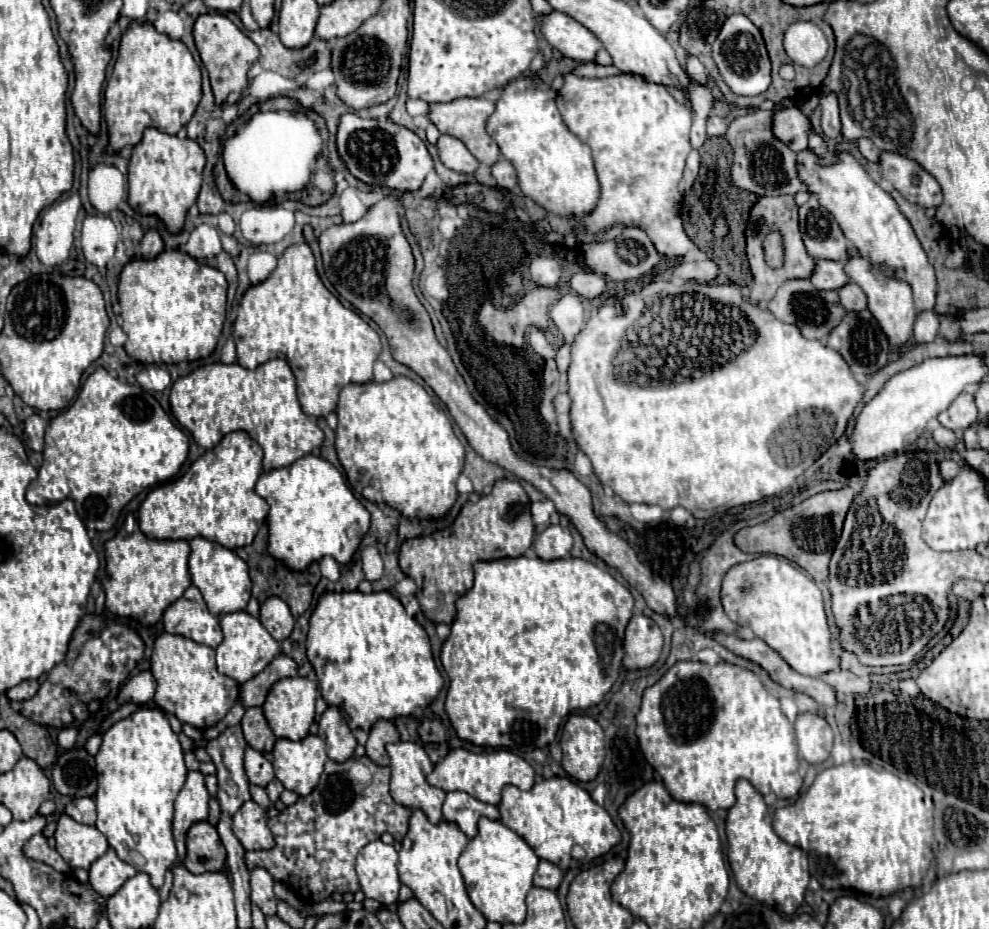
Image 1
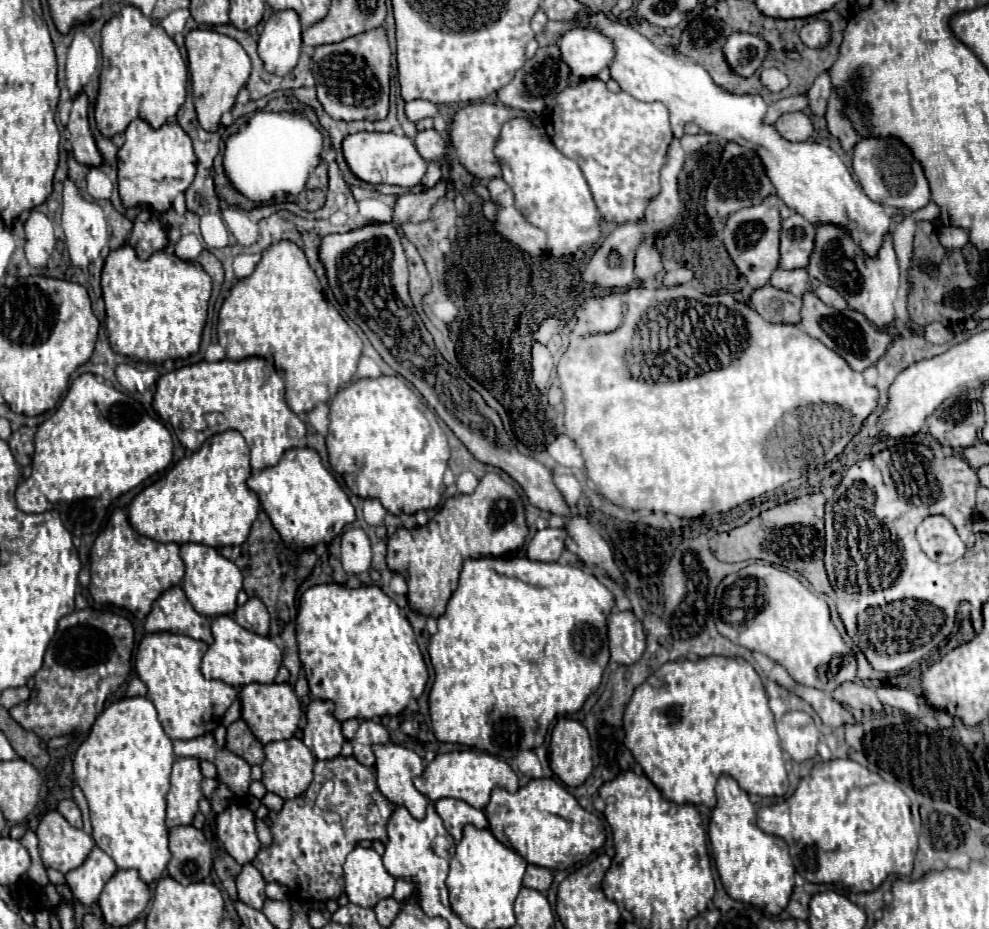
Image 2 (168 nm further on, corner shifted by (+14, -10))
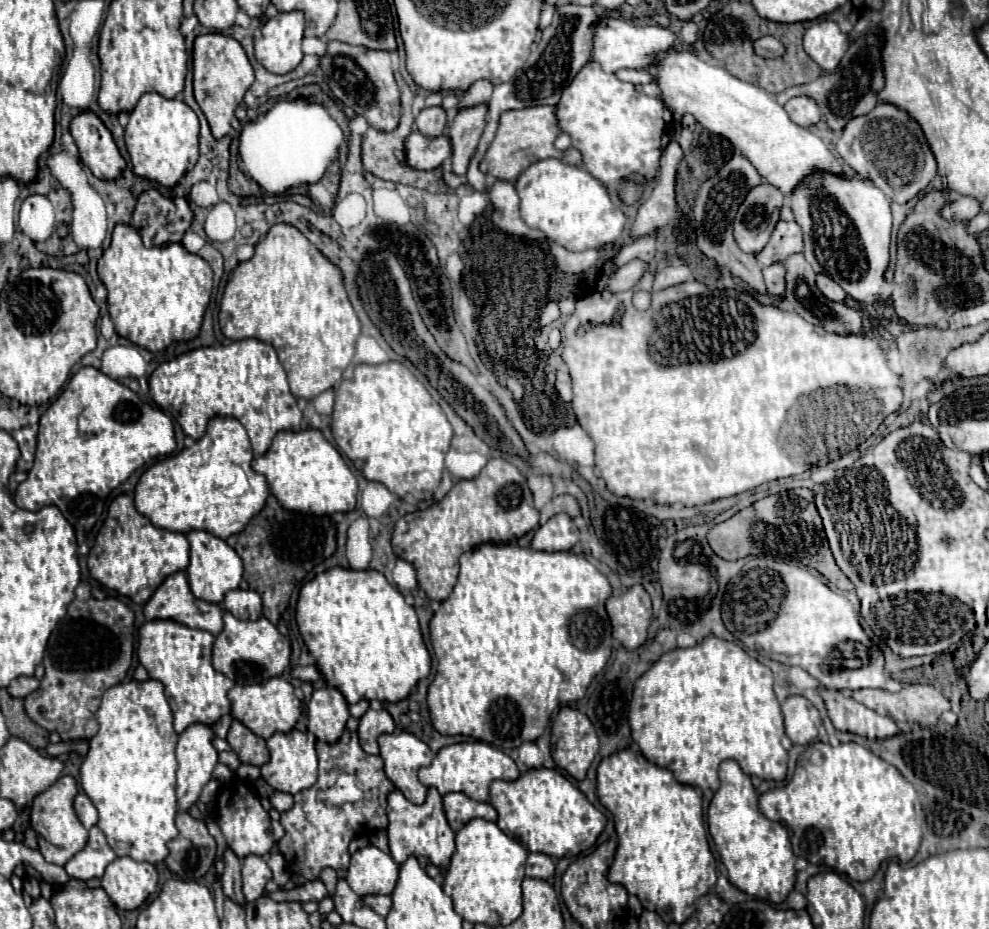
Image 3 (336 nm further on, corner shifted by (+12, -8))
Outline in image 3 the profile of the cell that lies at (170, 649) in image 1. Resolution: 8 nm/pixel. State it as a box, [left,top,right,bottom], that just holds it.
[138,620,234,734]

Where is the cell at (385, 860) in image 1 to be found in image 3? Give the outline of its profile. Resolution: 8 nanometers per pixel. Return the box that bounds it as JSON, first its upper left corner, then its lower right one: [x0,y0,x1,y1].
[346,846,398,896]

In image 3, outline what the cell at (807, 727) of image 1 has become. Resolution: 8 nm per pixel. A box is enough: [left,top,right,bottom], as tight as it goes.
[782,696,822,746]

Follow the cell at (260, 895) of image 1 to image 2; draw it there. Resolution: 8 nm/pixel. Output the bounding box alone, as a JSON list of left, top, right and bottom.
[236,864,266,910]

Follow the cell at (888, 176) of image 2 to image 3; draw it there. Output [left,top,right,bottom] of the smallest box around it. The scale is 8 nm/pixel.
[836,104,936,204]

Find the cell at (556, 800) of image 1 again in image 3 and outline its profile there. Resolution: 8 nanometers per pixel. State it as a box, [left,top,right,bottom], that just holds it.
[490,770,606,858]

